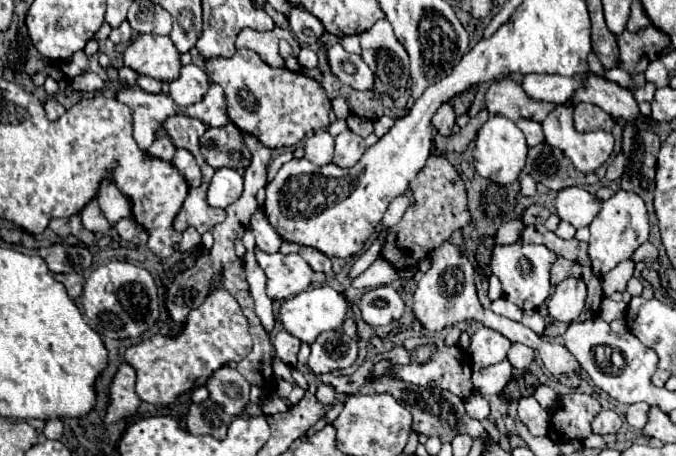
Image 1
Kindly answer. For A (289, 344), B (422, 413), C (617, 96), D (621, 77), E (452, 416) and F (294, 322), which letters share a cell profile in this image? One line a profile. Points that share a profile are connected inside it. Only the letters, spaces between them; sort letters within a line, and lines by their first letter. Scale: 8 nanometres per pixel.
A
B E
C
D
F

